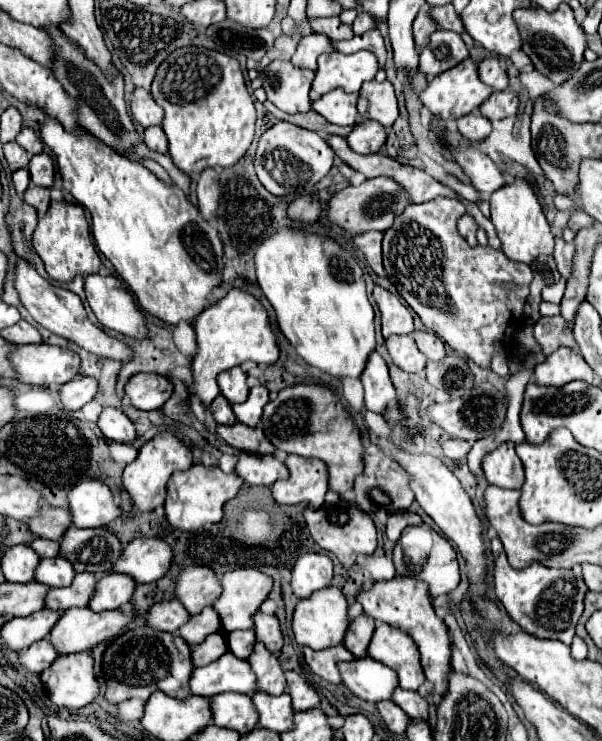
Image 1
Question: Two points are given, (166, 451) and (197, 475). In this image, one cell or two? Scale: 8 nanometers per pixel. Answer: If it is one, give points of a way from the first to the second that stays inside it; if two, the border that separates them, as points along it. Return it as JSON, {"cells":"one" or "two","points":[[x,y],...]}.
{"cells":"two","points":[[163,507],[165,497],[167,494],[167,483],[171,480],[171,477],[175,475],[176,472],[188,471],[188,468],[191,468],[194,465]]}

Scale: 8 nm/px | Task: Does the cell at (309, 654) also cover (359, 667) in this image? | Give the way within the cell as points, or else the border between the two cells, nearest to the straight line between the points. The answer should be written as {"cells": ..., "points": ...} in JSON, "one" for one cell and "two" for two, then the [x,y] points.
{"cells":"two","points":[[341,683],[341,676],[337,667],[337,663],[340,663],[341,661],[353,660],[355,657]]}

